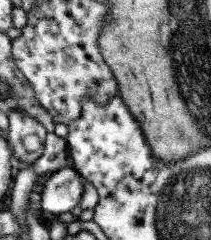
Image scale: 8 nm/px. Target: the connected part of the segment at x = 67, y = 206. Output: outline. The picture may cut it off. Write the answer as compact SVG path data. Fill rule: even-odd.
M64 167L50 174L41 192L42 203L38 205L38 213L52 215L70 212L80 204L84 193L82 176L70 167Z

